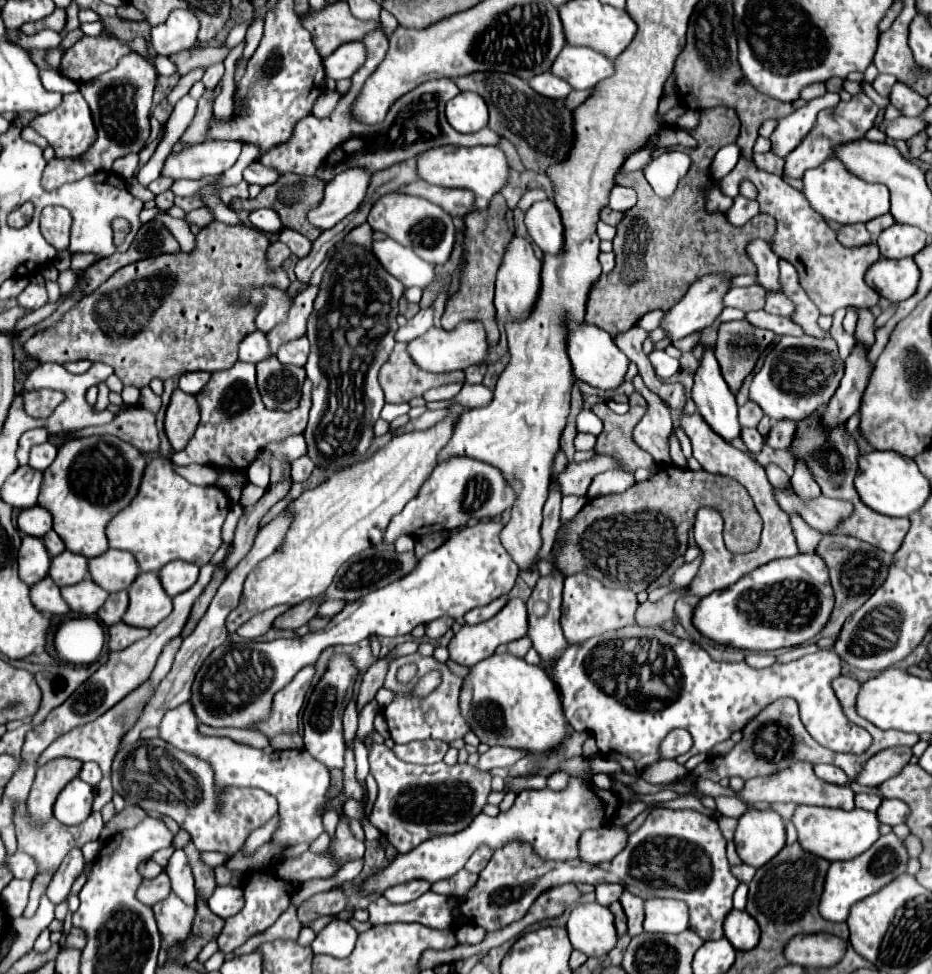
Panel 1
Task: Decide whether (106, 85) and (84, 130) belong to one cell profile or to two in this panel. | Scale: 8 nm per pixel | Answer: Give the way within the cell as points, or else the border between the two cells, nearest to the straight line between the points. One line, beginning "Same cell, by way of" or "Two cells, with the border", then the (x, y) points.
Two cells, with the border (56, 155), (58, 157), (79, 157), (97, 139), (97, 131), (91, 109), (81, 93)

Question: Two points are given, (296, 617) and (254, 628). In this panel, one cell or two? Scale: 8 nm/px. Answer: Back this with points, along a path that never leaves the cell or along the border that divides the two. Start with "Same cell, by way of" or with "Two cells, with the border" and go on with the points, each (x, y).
Two cells, with the border (272, 627), (275, 618), (278, 618), (280, 615), (283, 615), (285, 612), (288, 612), (291, 608), (293, 608), (293, 605)

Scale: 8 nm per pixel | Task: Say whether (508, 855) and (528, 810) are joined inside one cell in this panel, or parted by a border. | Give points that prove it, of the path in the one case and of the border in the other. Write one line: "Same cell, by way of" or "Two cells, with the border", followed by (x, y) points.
Two cells, with the border (494, 851), (506, 845), (520, 844), (530, 845), (530, 849), (542, 861), (578, 859)

